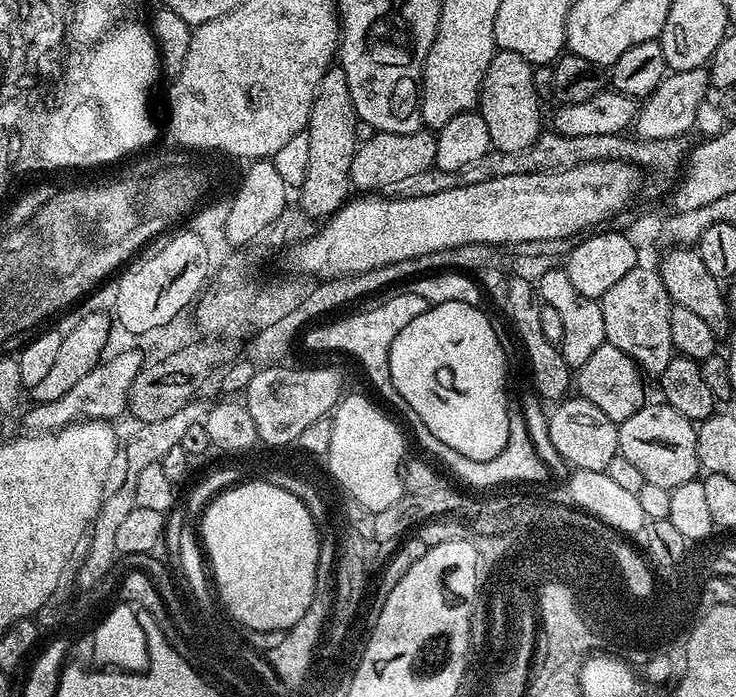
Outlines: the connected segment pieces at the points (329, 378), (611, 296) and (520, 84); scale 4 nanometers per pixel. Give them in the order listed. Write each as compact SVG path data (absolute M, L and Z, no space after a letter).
M285 366L257 367L250 386L242 393L242 403L250 410L256 430L282 430L282 432L256 432L256 439L261 445L269 444L272 448L284 448L287 444L295 445L302 430L309 428L317 420L327 417L342 399L345 391L344 380L332 368L284 368Z
M637 266L615 286L610 286L610 290L606 290L599 301L602 322L606 322L607 343L618 346L622 354L626 354L640 367L641 373L649 377L652 375L652 378L663 374L674 355L670 338L670 314L674 305L666 294L666 286L662 286L659 271L655 267Z
M497 51L486 70L478 111L482 118L486 118L486 130L490 130L493 149L506 152L522 150L535 143L542 133L540 126L542 98L536 92L532 69L533 65L516 52Z

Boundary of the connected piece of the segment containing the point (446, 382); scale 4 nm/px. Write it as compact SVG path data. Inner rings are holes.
M452 301L433 304L407 323L390 346L390 378L406 398L410 410L426 422L430 434L438 442L446 442L450 450L458 450L468 458L488 460L494 458L507 446L507 408L510 397L504 387L508 384L508 360L500 345L500 336L483 307Z

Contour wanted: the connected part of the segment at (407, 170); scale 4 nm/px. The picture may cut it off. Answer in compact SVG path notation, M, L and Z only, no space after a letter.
M421 130L414 134L390 134L378 132L369 140L363 141L350 162L350 178L353 189L360 194L380 194L383 188L395 189L413 174L422 174L422 170L436 163L436 137L431 131Z

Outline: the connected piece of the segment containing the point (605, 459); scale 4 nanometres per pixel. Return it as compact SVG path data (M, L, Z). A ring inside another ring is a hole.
M572 394L563 402L557 403L548 416L550 440L555 450L573 469L603 472L618 454L618 426L594 402L584 399L579 394Z

